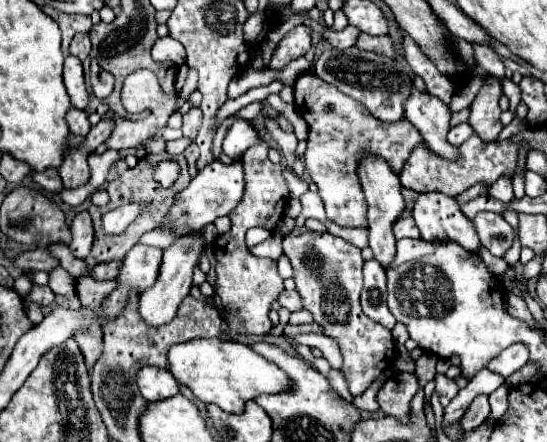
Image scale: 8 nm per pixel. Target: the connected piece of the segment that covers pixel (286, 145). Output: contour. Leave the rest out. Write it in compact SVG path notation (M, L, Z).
M265 117L265 127L267 127L267 131L271 133L271 137L279 143L279 149L281 149L281 153L283 153L285 165L291 167L291 165L295 163L295 147L297 147L297 137L295 137L295 133L285 133L285 131L281 131L273 117Z

